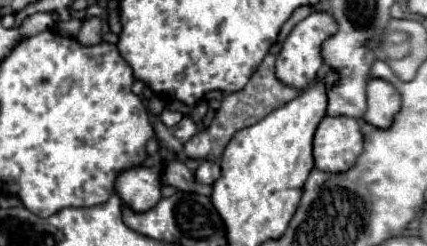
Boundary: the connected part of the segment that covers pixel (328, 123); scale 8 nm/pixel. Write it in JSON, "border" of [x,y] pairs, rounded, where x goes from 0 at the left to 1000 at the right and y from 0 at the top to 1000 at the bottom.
{"border":[[[759,476],[735,541],[735,679],[763,703],[815,695],[848,622],[848,581],[829,476]]]}

